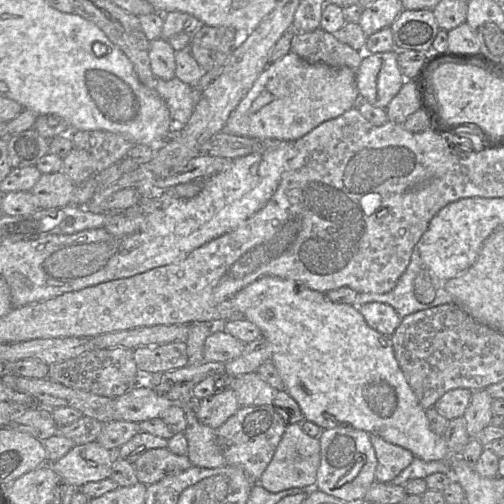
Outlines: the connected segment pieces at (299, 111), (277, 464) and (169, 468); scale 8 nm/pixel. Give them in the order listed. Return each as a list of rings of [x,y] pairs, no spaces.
[[[290,51],[268,64],[230,114],[222,131],[258,141],[296,141],[321,123],[356,107],[358,102],[355,70],[309,63]]]
[[[300,423],[287,424],[275,453],[258,483],[271,493],[290,488],[315,487],[319,464],[319,440],[307,435]]]
[[[166,447],[146,451],[133,465],[139,483],[148,486],[189,469],[192,463],[187,455],[174,454]]]

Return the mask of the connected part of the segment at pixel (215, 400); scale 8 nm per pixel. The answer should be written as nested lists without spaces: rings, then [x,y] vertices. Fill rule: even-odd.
[[[225,388],[201,399],[197,404],[196,416],[202,424],[217,429],[240,407],[235,392],[231,388]]]

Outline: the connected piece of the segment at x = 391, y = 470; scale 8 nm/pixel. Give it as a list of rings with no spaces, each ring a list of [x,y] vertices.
[[[369,434],[369,438],[378,461],[375,470],[375,481],[391,483],[412,463],[414,455],[409,450],[388,443],[375,434]]]

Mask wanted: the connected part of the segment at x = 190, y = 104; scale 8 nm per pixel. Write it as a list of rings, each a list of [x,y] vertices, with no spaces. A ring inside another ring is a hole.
[[[176,76],[170,80],[157,78],[156,92],[168,107],[174,126],[189,121],[201,93]]]

